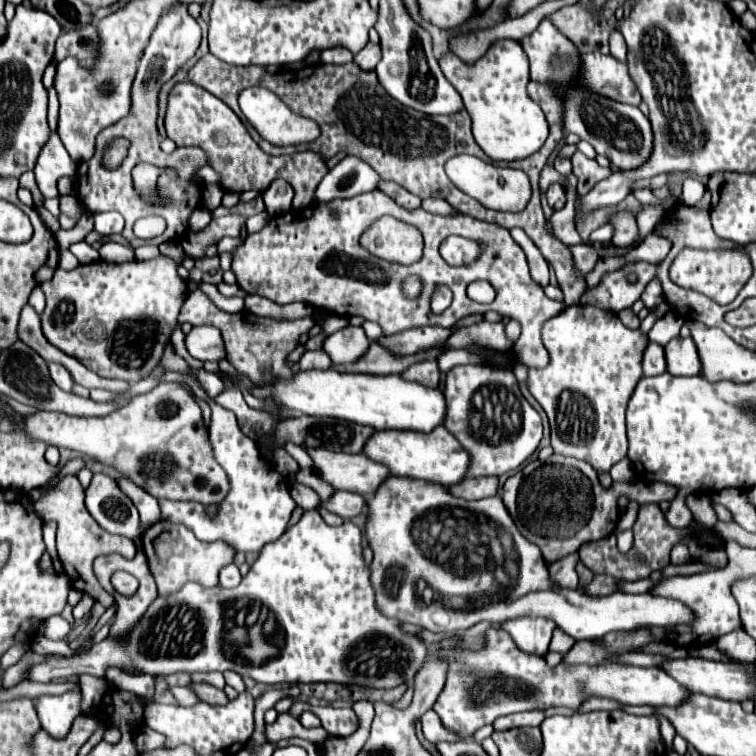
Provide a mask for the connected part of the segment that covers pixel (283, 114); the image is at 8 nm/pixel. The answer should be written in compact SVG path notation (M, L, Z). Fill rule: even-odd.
M263 86L245 88L239 96L239 106L241 106L241 112L245 114L245 118L257 128L257 132L265 140L269 140L277 146L291 146L291 144L299 144L299 142L311 142L321 132L319 126L311 118L295 114L275 92L263 88Z

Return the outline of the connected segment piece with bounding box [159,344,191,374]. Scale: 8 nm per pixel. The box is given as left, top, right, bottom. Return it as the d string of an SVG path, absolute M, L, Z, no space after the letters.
M169 344L169 348L167 348L167 352L163 354L159 367L165 367L166 371L175 371L182 374L191 372L191 368L185 364L185 360L181 360L179 356L175 356L175 354L173 354L173 346L171 346L171 344Z

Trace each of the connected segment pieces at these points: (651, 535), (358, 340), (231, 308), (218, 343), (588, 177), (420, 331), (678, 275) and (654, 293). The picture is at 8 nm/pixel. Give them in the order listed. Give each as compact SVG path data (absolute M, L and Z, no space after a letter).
M643 504L639 506L639 516L633 524L633 534L635 534L635 544L627 554L621 554L617 546L613 542L607 542L605 538L605 540L583 544L579 550L579 558L591 572L605 572L627 582L641 580L641 578L647 578L653 570L669 564L669 552L673 544L679 542L679 536L683 534L683 530L671 528L657 504Z
M355 326L337 330L335 334L327 336L323 342L323 350L329 354L333 364L353 364L357 356L365 354L365 348L369 348L365 330Z
M200 283L198 285L199 289L209 298L212 302L221 310L229 313L237 313L244 309L244 299L241 297L225 297L217 289L216 285L208 283Z
M213 326L193 328L185 338L185 346L187 346L189 354L201 362L207 362L207 360L219 362L219 360L227 358L223 338L221 338L219 330Z
M575 152L571 162L573 162L573 174L579 180L579 184L577 184L579 196L589 192L593 188L593 184L597 184L613 173L610 167L600 166L595 162L595 159L589 159L587 156L583 156L581 152Z
M421 326L421 328L409 328L399 334L385 336L385 338L381 338L381 344L389 346L389 350L393 350L393 352L415 354L417 350L443 346L449 334L453 334L453 328L447 330L441 326Z
M685 248L671 264L669 276L675 284L681 288L697 290L717 304L731 304L737 296L737 292L743 288L745 280L751 276L751 264L747 256L741 256L737 252L705 252L705 250L691 250Z
M653 278L647 284L645 292L641 294L641 302L645 304L645 308L653 308L653 306L657 306L657 304L663 302L663 288L661 288L661 282L657 278Z

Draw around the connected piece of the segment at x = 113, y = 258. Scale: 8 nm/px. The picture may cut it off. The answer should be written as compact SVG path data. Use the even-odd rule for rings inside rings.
M107 242L99 248L99 254L103 260L107 262L123 262L123 260L133 260L133 250L125 244L115 244L115 242Z

